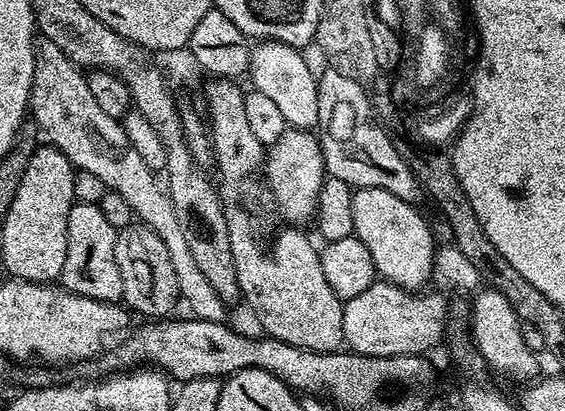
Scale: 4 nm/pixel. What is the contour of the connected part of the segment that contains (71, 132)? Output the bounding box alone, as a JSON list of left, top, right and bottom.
[29,37,226,322]

